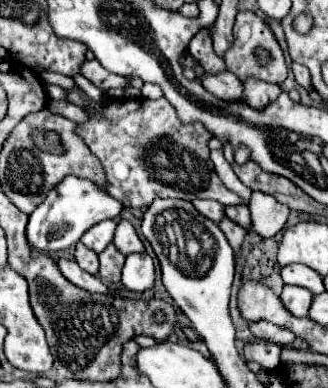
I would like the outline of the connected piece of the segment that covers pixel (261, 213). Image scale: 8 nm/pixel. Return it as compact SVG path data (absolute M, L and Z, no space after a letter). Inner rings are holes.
M253 192L249 210L251 210L251 220L253 220L251 228L263 238L273 238L285 226L287 216L289 216L287 204L281 204L273 196L261 194L261 192Z

